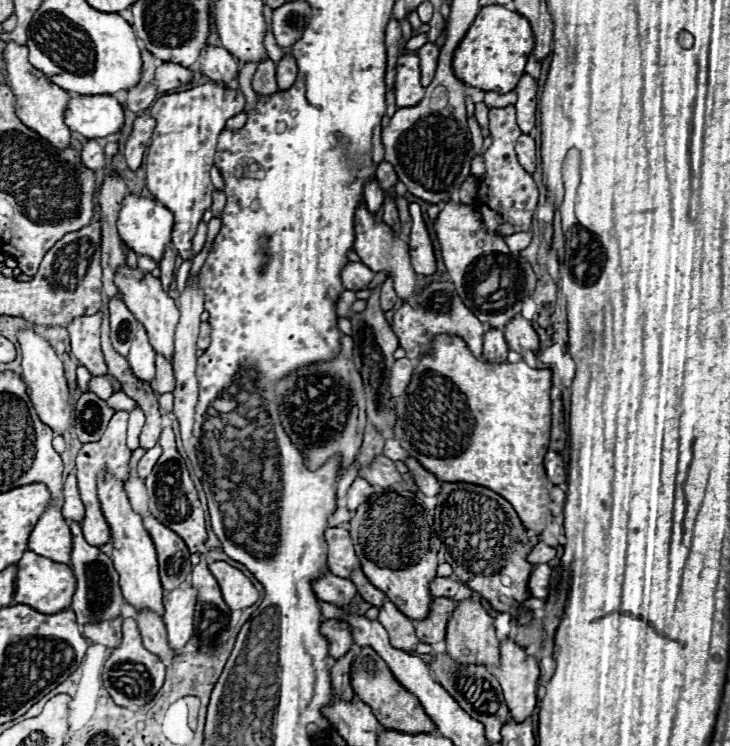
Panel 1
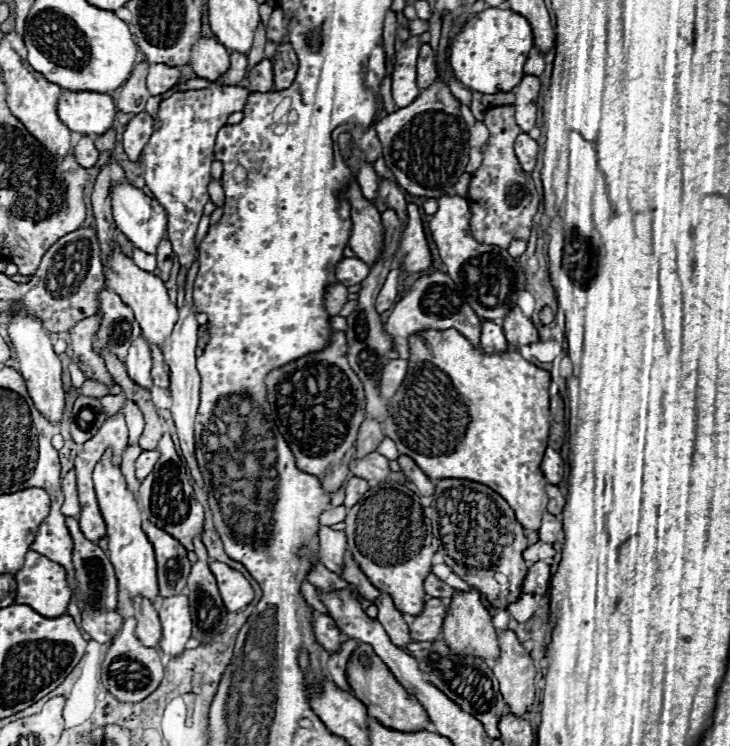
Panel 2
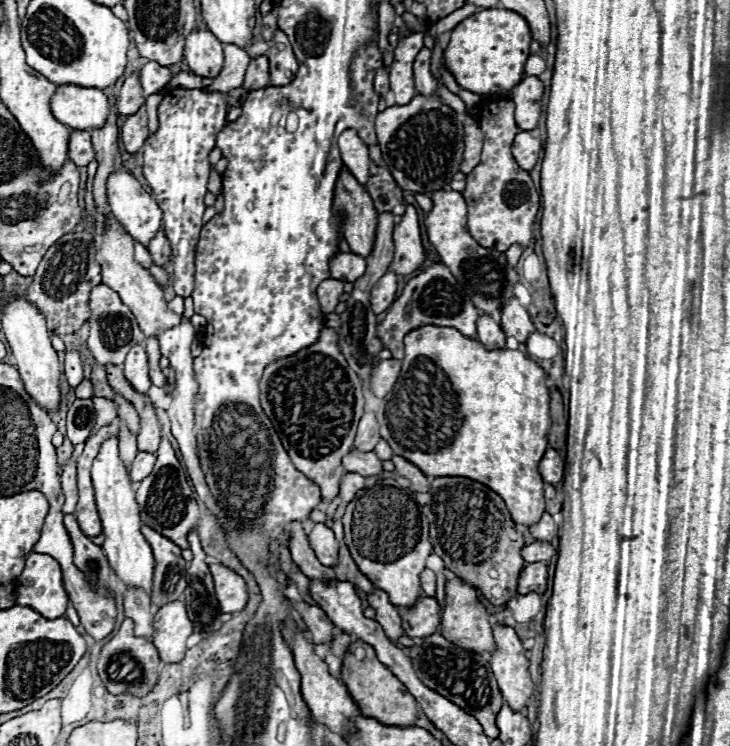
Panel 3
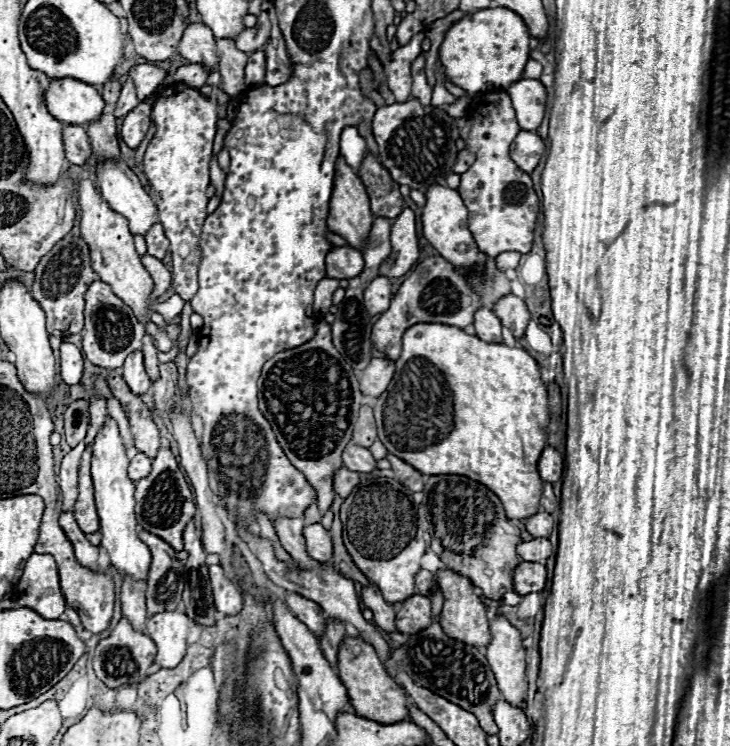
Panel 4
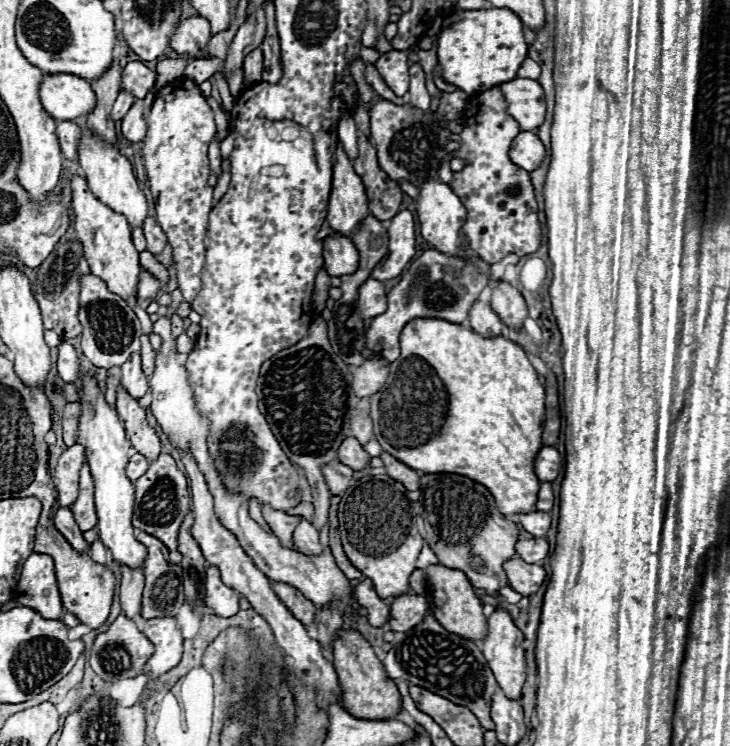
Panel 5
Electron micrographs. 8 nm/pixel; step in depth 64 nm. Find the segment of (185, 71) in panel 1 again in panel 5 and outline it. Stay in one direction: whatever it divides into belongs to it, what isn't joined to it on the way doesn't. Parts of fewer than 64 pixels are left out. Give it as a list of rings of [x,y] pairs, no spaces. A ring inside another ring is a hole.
[[[130,62],[122,72],[120,90],[130,90],[136,98],[144,98],[154,88],[154,82],[156,82],[154,70],[150,70],[142,62]]]

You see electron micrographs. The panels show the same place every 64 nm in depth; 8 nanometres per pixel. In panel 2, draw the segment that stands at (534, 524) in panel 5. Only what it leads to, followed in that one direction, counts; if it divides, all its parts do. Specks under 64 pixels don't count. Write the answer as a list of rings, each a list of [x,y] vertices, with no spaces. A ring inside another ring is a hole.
[[[546,514],[546,516],[542,518],[542,526],[540,526],[540,530],[538,530],[540,540],[546,542],[546,544],[554,544],[554,542],[556,542],[556,536],[558,536],[560,532],[562,532],[562,524],[556,520],[556,516]]]

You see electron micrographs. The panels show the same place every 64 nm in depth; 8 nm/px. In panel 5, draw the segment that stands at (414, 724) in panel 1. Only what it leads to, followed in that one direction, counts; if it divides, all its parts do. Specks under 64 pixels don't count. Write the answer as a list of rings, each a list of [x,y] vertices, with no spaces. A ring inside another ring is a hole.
[[[340,632],[334,642],[334,668],[338,672],[338,682],[342,688],[344,708],[356,716],[366,720],[392,720],[402,710],[402,698],[398,686],[392,678],[386,676],[382,662],[376,658],[372,646],[360,636],[360,632]]]

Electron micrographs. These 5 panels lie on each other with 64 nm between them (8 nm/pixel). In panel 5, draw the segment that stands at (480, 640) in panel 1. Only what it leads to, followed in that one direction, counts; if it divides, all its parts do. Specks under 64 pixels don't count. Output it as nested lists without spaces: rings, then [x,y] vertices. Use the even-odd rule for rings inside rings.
[[[440,564],[424,568],[424,572],[428,576],[428,592],[430,592],[432,600],[436,602],[436,612],[434,612],[436,620],[452,634],[458,634],[468,640],[484,640],[488,634],[488,624],[486,624],[484,612],[482,612],[482,602],[474,594],[474,588],[468,582],[468,578],[464,576],[464,572],[452,570],[452,568],[446,568]]]

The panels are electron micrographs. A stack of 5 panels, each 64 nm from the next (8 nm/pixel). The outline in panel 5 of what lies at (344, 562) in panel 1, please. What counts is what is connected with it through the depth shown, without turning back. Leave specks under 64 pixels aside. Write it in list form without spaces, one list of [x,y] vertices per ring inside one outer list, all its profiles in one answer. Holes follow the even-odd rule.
[[[302,520],[298,524],[298,528],[294,530],[294,544],[296,544],[298,552],[302,552],[306,556],[320,556],[324,552],[324,546],[320,544],[318,528],[314,528],[306,520]]]

